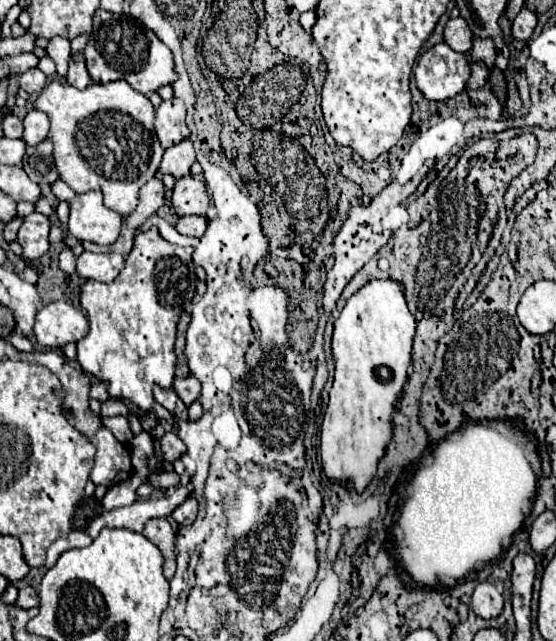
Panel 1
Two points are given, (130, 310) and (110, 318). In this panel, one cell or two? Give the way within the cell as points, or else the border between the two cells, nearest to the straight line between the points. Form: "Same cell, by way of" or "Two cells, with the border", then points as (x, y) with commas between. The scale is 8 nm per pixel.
Same cell, by way of (116, 308)

